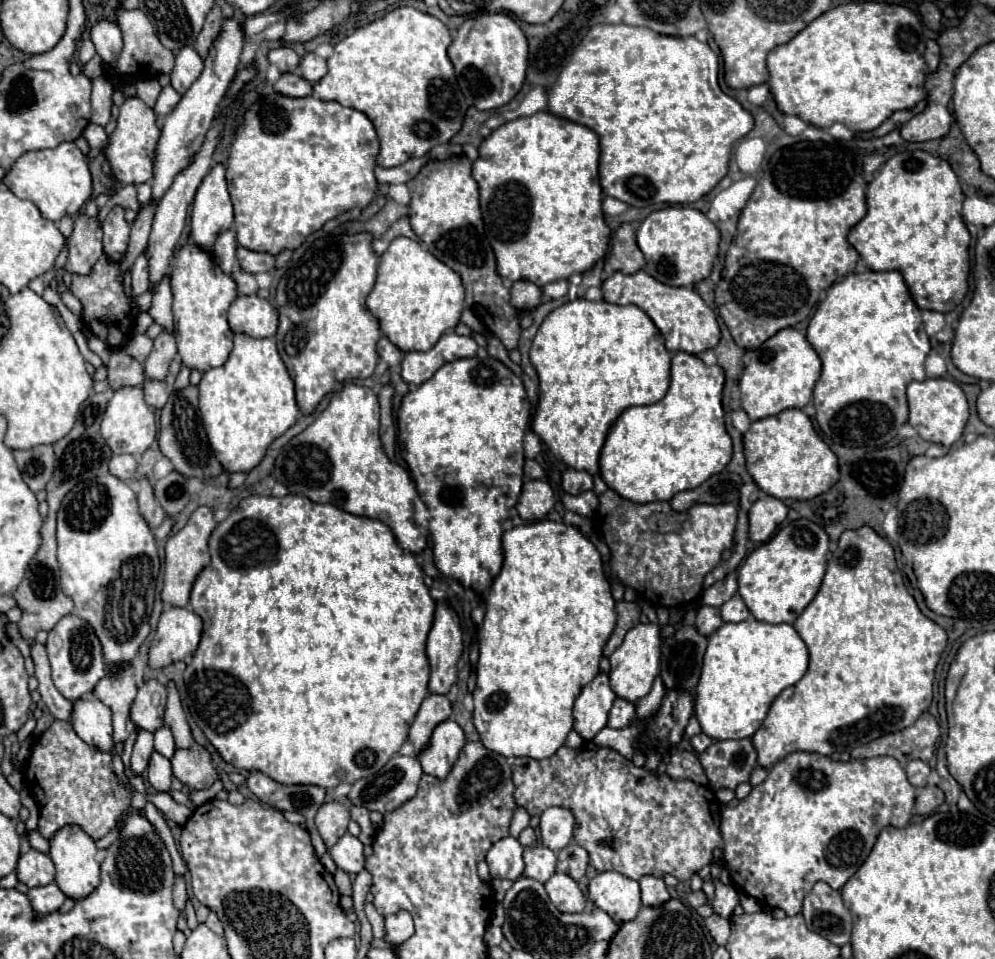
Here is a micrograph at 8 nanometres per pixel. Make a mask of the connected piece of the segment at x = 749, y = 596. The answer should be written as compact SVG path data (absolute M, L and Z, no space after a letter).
M796 519L744 559L738 567L738 593L758 621L794 623L818 593L826 573L826 555L826 531L808 519Z

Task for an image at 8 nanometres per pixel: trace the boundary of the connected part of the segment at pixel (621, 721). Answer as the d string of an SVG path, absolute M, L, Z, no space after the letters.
M620 697L614 701L610 715L608 715L608 727L612 729L622 729L628 727L636 719L636 705L622 701Z

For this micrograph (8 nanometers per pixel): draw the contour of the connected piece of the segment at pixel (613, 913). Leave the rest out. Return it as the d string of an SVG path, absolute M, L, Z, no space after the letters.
M618 871L598 873L588 881L588 899L606 911L618 925L634 919L642 907L640 885Z

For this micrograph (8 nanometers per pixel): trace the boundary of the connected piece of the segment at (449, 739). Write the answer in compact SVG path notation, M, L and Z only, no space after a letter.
M448 719L440 723L430 737L430 745L420 753L422 771L440 781L446 779L464 743L466 743L466 735L456 721Z

